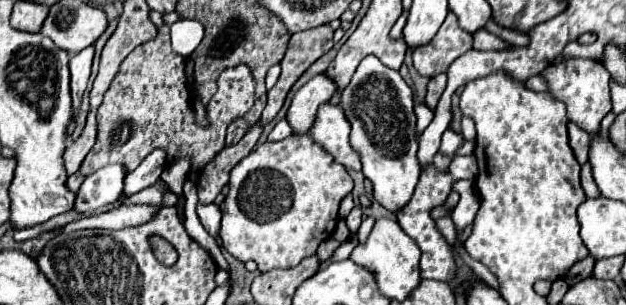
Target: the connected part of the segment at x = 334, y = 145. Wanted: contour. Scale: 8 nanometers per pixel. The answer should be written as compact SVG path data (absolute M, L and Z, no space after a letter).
M331 103L319 107L319 119L315 119L315 127L311 127L309 135L321 143L337 163L347 169L361 171L360 156L349 143L349 123L341 107L335 107Z

